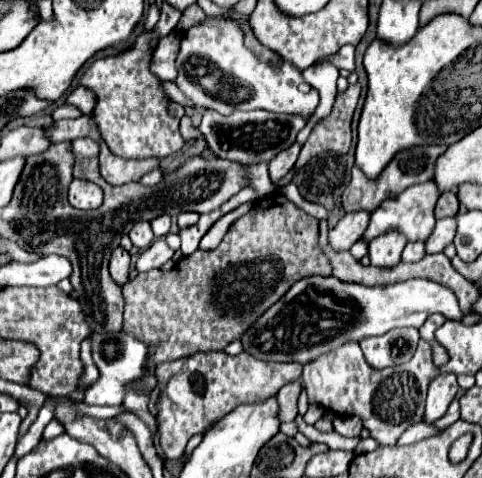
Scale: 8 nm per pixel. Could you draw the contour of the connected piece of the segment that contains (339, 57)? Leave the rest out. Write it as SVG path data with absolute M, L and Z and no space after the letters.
M342 46L336 54L321 58L318 62L328 61L334 64L336 68L346 68L346 70L354 70L354 46Z

